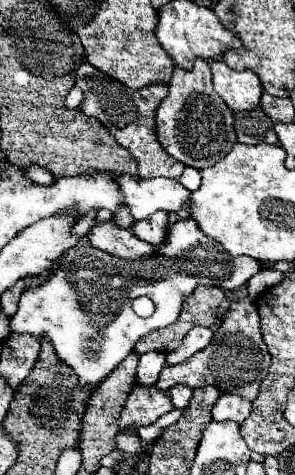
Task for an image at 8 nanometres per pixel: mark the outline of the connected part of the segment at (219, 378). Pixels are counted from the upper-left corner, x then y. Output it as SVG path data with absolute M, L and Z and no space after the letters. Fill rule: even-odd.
M245 297L245 299L231 303L231 307L227 309L227 313L221 319L219 329L215 329L215 335L205 349L197 351L185 363L165 367L155 386L159 390L167 391L177 383L189 385L191 389L215 385L223 393L237 393L249 401L255 401L259 395L259 385L267 377L269 365L271 365L271 355L259 333L257 309L255 309L253 301L249 297Z

